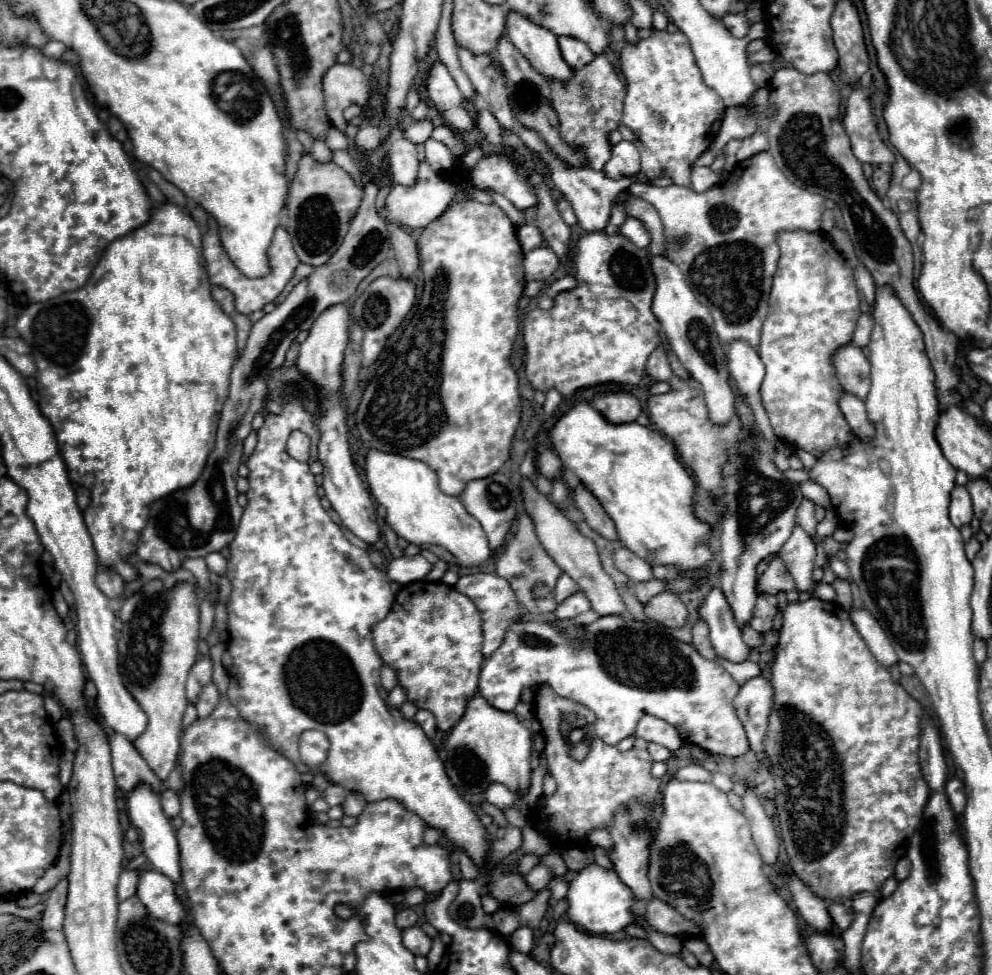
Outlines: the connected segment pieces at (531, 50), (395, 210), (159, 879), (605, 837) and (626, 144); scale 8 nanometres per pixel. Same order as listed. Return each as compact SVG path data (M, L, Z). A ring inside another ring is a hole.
M509 11L505 33L539 73L559 81L571 77L573 69L563 61L557 45L557 35L553 35L549 29L527 21L527 17L523 17L521 13Z
M425 161L419 165L419 175L415 185L405 187L405 185L395 185L389 195L387 195L387 203L385 209L381 211L381 217L405 227L427 227L431 221L435 221L455 199L455 193L461 191L461 185L451 183L445 177L439 177Z
M155 869L139 871L137 899L145 905L147 913L169 925L179 925L185 919L185 907L175 897L175 885Z
M595 830L587 836L586 840L592 847L598 847L600 845L600 847L609 850L611 845L613 845L610 837L610 834L606 830Z
M621 141L613 147L611 151L611 159L607 161L607 165L603 167L603 171L613 177L633 177L639 173L639 151L631 141Z

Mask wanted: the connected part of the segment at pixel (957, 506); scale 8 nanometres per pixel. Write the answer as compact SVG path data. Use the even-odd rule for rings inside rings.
M955 485L951 491L951 505L949 505L949 517L955 527L967 525L973 519L973 509L971 509L971 497L963 485Z

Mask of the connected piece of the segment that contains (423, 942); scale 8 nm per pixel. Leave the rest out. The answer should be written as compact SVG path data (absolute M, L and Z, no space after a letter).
M409 927L403 931L403 945L413 955L427 955L431 951L433 939L421 927Z

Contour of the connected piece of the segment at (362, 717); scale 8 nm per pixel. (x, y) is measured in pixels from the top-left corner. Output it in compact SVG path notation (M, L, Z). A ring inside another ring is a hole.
M283 403L283 413L281 415L267 415L265 417L265 423L263 427L259 429L257 433L257 447L253 451L253 455L247 459L247 467L249 467L249 491L247 491L247 507L243 511L243 517L241 517L241 525L237 529L237 535L235 539L231 541L231 559L227 563L227 575L229 575L229 581L231 581L231 597L229 601L225 603L225 609L227 609L227 617L229 617L229 625L227 625L227 631L229 631L229 653L233 655L233 667L229 669L229 675L231 675L231 683L229 683L229 689L227 689L227 697L231 703L237 705L239 713L243 715L243 719L247 719L249 723L253 721L259 729L265 729L271 745L275 749L281 749L283 755L287 755L295 767L305 773L305 771L311 771L311 773L323 773L327 779L331 779L333 783L341 785L341 787L347 787L351 791L359 791L363 793L365 801L379 801L379 799L385 799L385 797L393 797L393 799L399 799L405 803L405 807L413 813L417 813L427 825L431 827L437 827L437 829L443 829L445 835L449 837L451 843L459 845L479 867L483 867L485 863L485 853L487 853L487 847L489 847L489 841L485 839L485 827L479 823L477 815L473 813L471 805L467 805L461 795L455 791L455 787L451 785L449 777L445 775L445 767L441 763L441 759L437 757L437 751L435 747L431 745L431 741L425 737L425 733L421 731L419 725L415 725L413 721L407 721L401 717L399 709L387 709L387 703L385 703L385 693L383 689L379 687L379 671L383 667L381 663L381 657L375 653L375 647L373 647L373 639L369 637L369 627L377 621L381 621L391 605L393 605L393 591L391 591L391 583L385 575L383 569L377 569L373 565L373 561L369 559L369 553L357 545L353 545L345 535L343 535L343 529L329 517L329 513L321 507L321 501L319 501L319 495L317 495L317 483L315 483L315 477L313 473L309 471L309 465L313 461L317 461L317 441L319 441L319 433L315 429L313 423L307 423L307 409L301 405L301 403ZM293 431L303 431L309 439L311 439L311 457L307 463L301 463L297 459L293 459L285 445L287 445L287 437L293 433ZM307 729L319 729L323 731L327 737L329 737L329 755L325 759L325 763L317 765L317 767L305 767L305 763L299 759L299 753L297 753L297 741L301 737L303 731Z

